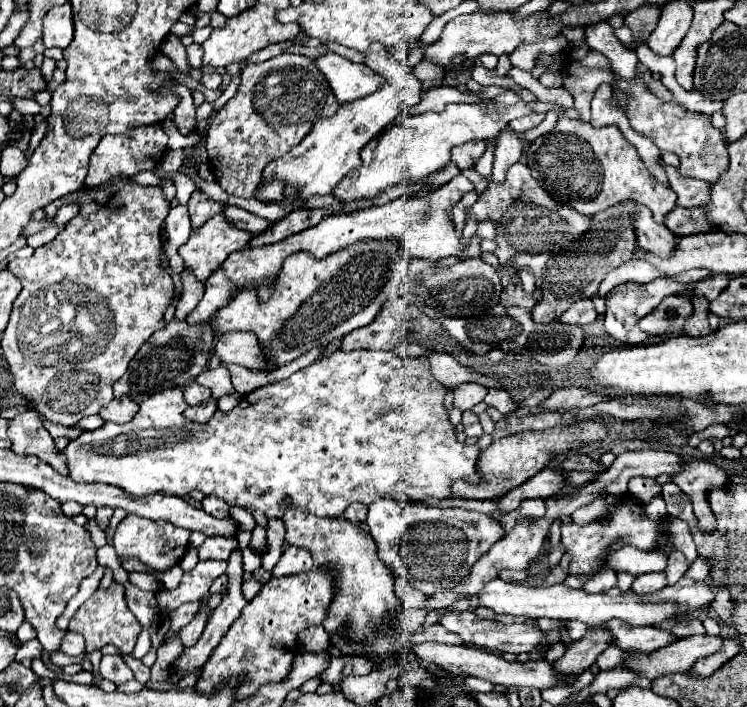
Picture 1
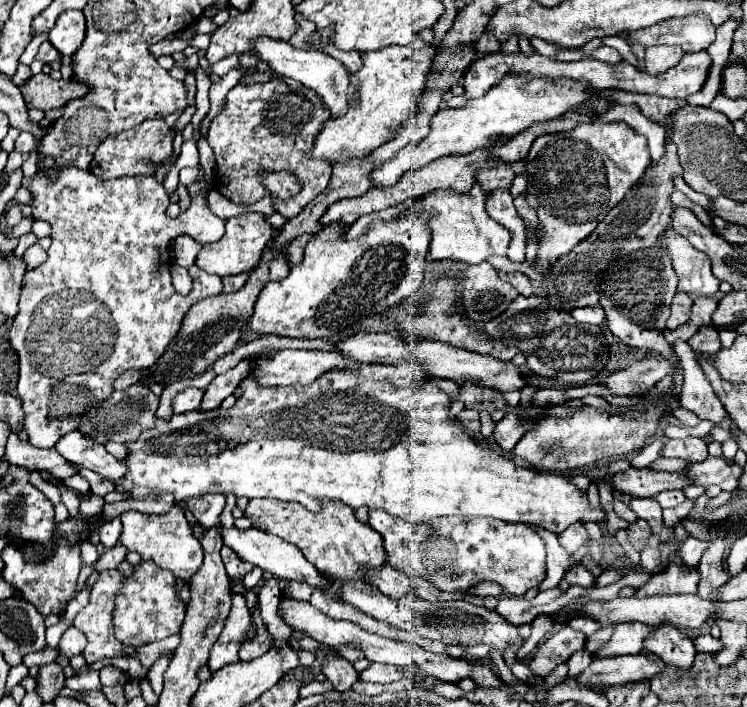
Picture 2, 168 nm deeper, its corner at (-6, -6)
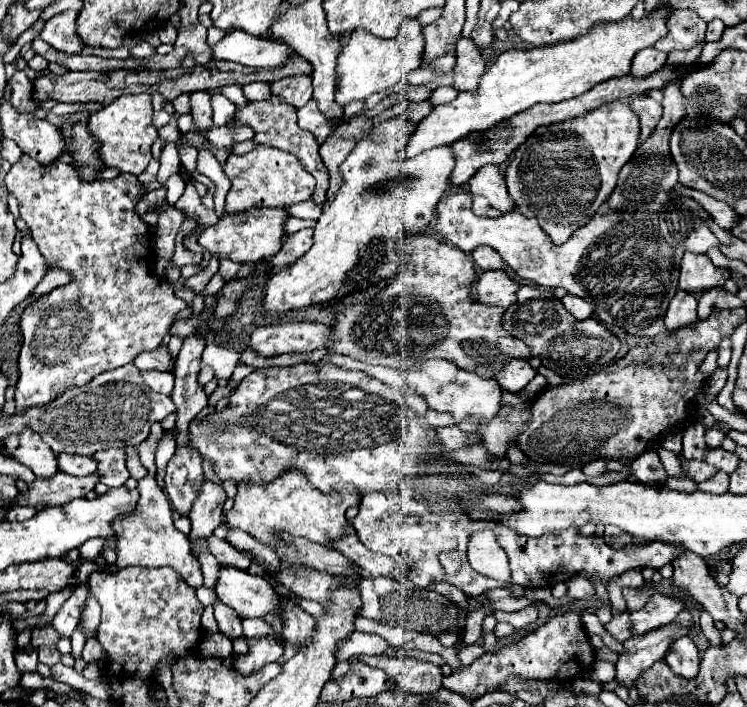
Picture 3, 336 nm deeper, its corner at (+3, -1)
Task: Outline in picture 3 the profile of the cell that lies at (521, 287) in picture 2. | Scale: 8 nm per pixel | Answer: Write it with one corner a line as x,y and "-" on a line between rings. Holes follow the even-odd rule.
478,247
474,253
474,263
480,269
504,269
504,261
500,259
500,255
496,255
496,251
492,251
490,247

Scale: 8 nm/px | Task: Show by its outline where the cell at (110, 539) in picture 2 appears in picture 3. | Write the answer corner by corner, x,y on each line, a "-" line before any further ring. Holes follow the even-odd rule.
102,537
88,539
84,545
80,545
80,555
82,555
84,559
92,561
92,559
96,559
96,557
100,555
100,551
104,549
104,543
106,543
106,539
102,539

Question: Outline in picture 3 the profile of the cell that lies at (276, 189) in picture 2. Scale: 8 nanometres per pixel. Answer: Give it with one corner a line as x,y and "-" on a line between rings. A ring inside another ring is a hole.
256,147
246,155
230,155
224,165
224,173
232,181
226,195
226,211
246,211
250,207
290,207
310,199
314,191
314,177
300,167
298,159
292,153
272,147

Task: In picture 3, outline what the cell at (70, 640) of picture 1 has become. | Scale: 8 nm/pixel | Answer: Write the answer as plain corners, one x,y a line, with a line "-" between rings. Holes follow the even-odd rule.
82,583
76,587
72,597
56,613
52,627
58,631
60,637
72,637
72,633
76,631
80,621
80,605
86,601
86,597
88,597
88,583

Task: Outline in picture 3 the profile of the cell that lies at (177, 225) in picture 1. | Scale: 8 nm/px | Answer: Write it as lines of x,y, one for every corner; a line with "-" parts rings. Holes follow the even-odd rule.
172,175
172,177
164,183
164,187
166,191
168,191
168,199
166,199
166,201
168,201
170,205
174,205
174,203
178,201
178,197
184,193
185,183
178,175

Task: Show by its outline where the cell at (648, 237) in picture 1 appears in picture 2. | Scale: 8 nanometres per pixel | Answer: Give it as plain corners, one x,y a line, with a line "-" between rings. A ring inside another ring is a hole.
667,230
661,242
673,262
679,276
679,290
691,296
713,296
719,292
721,280
711,272
711,260
703,252
697,252
683,236

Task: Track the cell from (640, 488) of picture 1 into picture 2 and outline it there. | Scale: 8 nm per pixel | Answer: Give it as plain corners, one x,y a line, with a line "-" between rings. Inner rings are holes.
663,490
655,496
655,500
661,504
661,508
675,508
677,504
685,502
683,490

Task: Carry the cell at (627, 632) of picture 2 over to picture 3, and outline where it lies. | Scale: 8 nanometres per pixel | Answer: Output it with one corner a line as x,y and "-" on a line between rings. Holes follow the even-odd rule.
652,595
650,601
638,609
630,611
630,621
632,621
632,635
644,635
656,627
668,625
670,621
676,619
676,615
684,609
684,605
672,597
666,595

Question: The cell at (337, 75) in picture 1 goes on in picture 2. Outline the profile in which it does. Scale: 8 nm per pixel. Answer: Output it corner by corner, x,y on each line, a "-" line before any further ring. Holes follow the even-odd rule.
261,36
261,40
253,40
253,48
249,52
253,52
259,62
269,64
269,68
273,72
277,72
285,78
293,78
293,80
301,82
303,86
311,88
321,98
321,104
329,108
331,118
341,116
341,112
345,112
345,108
347,108
345,106
347,104
347,88
349,88
351,74
335,58
331,58
327,54
321,54
321,52
315,52
315,50
299,50
285,40
269,40
267,36

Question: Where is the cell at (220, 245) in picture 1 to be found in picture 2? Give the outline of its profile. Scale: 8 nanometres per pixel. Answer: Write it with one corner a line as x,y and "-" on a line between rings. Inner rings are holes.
255,212
239,214
225,222
225,236
221,240
217,240
213,244
205,244
201,248
201,252
197,256
197,266
201,270
205,270
207,274
217,274
221,278
239,274
239,272
251,272
259,264
265,246
277,236
279,236
279,230
273,228
265,220
263,214
255,214

